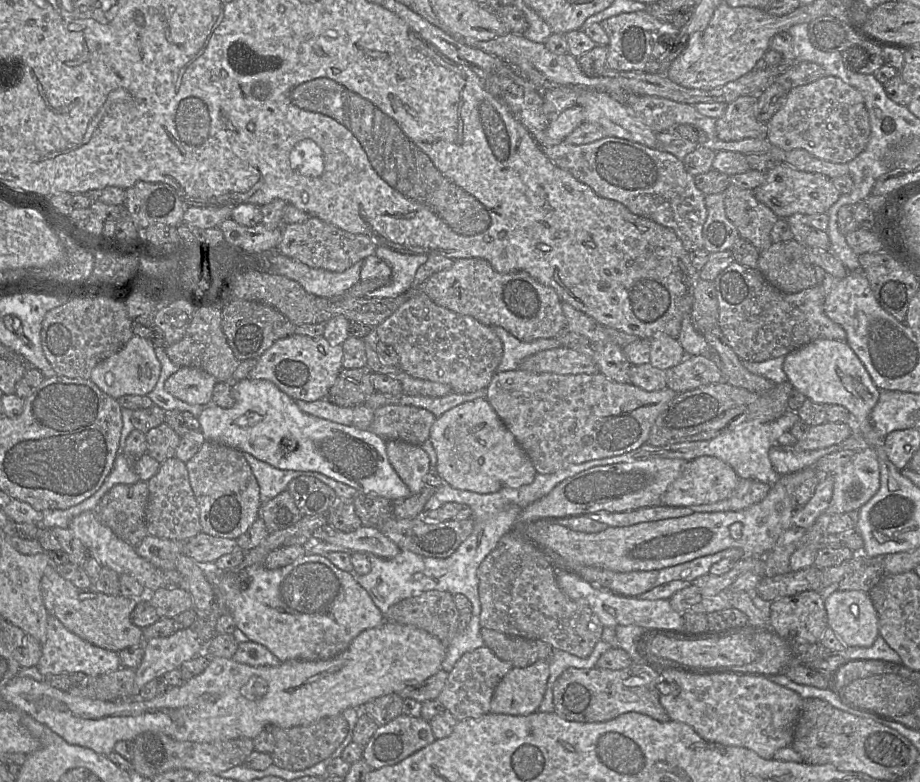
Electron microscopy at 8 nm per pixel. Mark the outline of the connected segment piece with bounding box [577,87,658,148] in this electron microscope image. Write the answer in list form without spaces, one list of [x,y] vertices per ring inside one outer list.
[[[577,87],[577,105],[584,111],[584,122],[602,126],[607,135],[658,148],[657,134],[640,122],[633,112],[608,93]]]

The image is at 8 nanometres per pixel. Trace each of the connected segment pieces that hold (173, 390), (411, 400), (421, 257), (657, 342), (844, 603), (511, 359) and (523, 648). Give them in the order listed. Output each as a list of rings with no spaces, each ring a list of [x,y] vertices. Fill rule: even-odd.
[[[180,367],[164,383],[164,389],[175,398],[189,405],[202,405],[212,402],[212,394],[218,381],[206,371],[195,367]]]
[[[487,388],[464,394],[450,393],[443,397],[413,396],[402,394],[398,404],[426,409],[430,411],[436,418],[438,418],[451,408],[464,402],[473,401],[477,398],[486,399],[486,395]]]
[[[377,246],[375,255],[391,268],[388,283],[370,293],[367,298],[394,298],[412,287],[417,269],[427,261],[426,254],[406,254],[385,246]]]
[[[657,334],[650,339],[649,363],[660,370],[667,370],[682,362],[686,353],[678,339],[667,334]]]
[[[832,589],[824,596],[828,626],[848,647],[870,647],[878,637],[878,614],[868,593]]]
[[[489,326],[496,333],[503,345],[503,354],[496,372],[518,369],[519,363],[540,351],[559,348],[556,338],[541,338],[531,342],[522,342],[499,326]]]
[[[482,628],[481,635],[485,646],[500,660],[515,668],[526,668],[537,661],[549,661],[554,649],[541,640],[512,637],[504,633]]]

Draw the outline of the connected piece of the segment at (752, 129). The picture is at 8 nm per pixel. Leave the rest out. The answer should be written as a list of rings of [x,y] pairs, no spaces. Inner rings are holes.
[[[748,95],[729,103],[725,114],[716,120],[716,137],[722,141],[766,139],[767,123],[756,118],[757,101],[757,96]]]

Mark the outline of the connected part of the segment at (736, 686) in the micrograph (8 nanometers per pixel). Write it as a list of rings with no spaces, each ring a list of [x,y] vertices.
[[[667,668],[661,675],[660,703],[670,719],[688,724],[705,740],[747,748],[764,759],[772,759],[778,749],[791,746],[804,699],[767,677],[774,675],[734,672],[696,675],[679,668]]]

